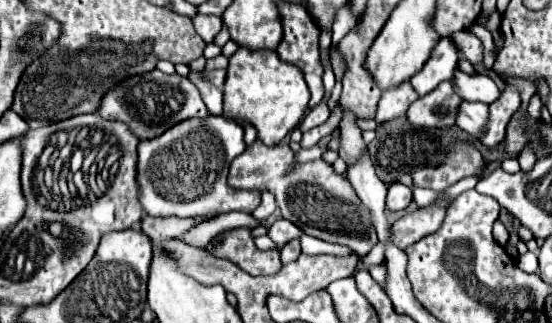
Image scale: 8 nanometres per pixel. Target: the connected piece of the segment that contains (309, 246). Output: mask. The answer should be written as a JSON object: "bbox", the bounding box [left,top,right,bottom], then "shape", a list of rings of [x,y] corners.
{"bbox":[302,235,350,255],"shape":[[[302,235],[302,253],[306,255],[316,255],[316,253],[328,253],[328,255],[350,255],[348,247],[340,247],[340,245],[332,245],[332,243],[324,243],[316,237],[308,237]]]}

